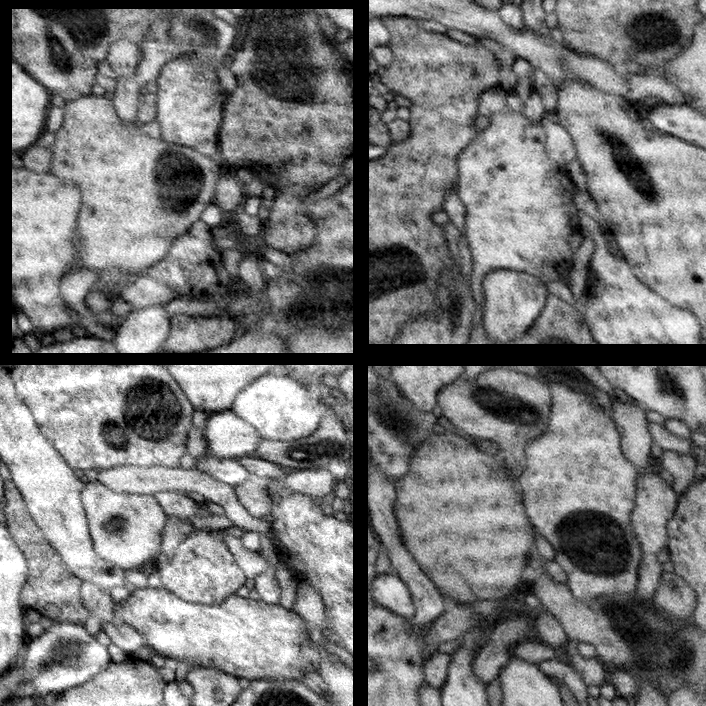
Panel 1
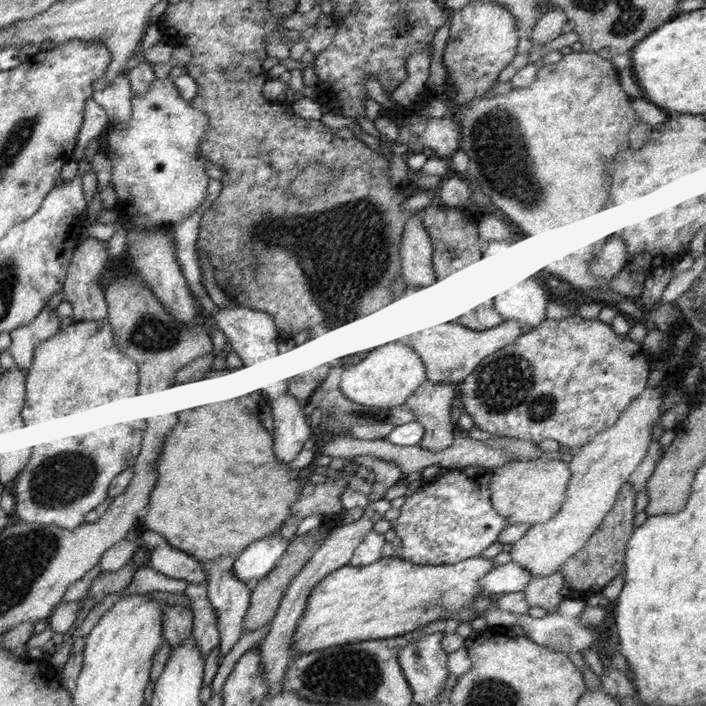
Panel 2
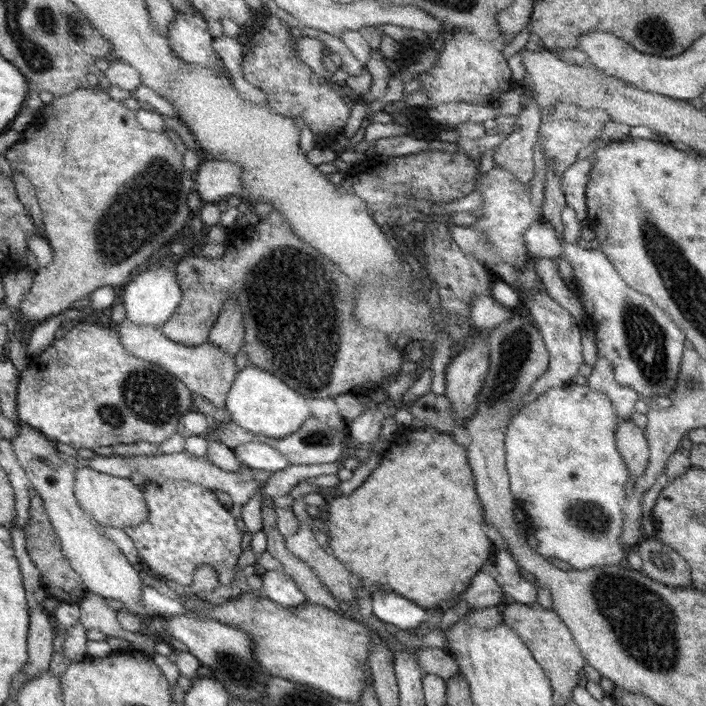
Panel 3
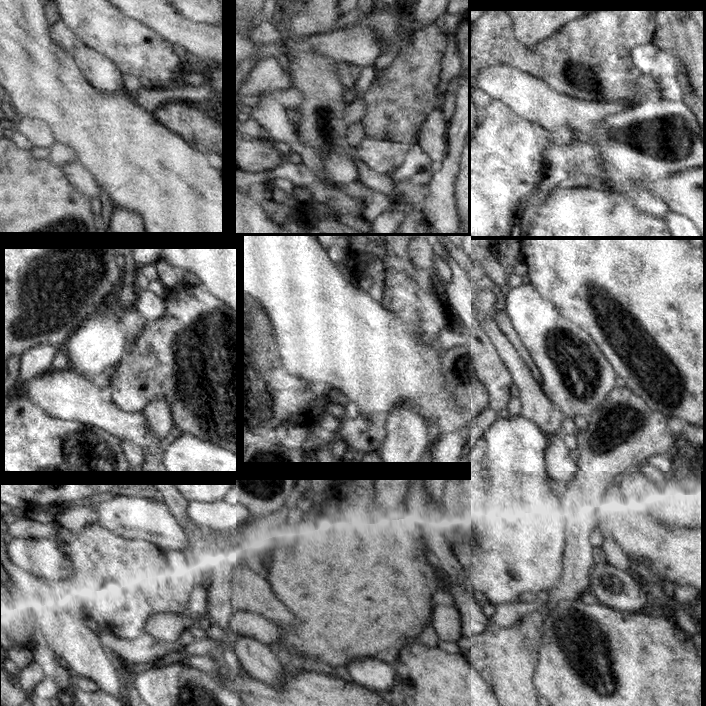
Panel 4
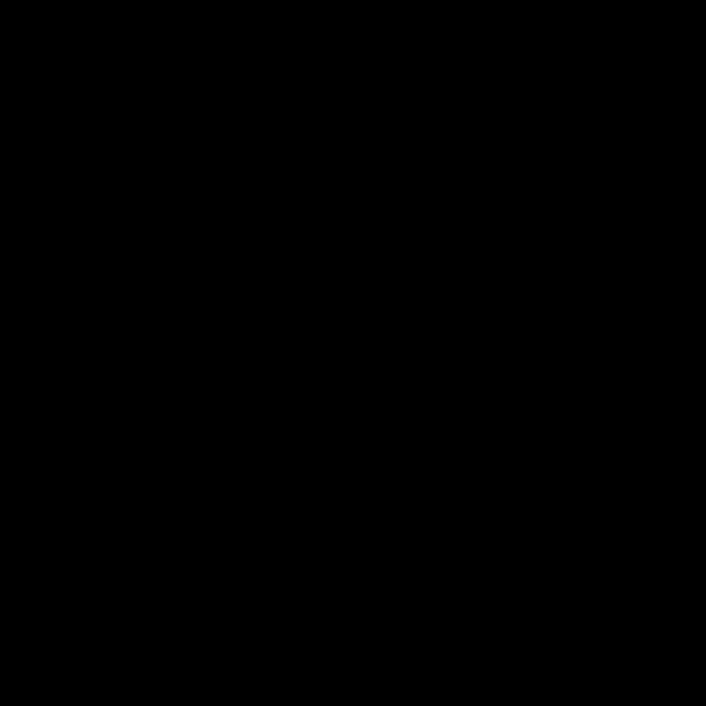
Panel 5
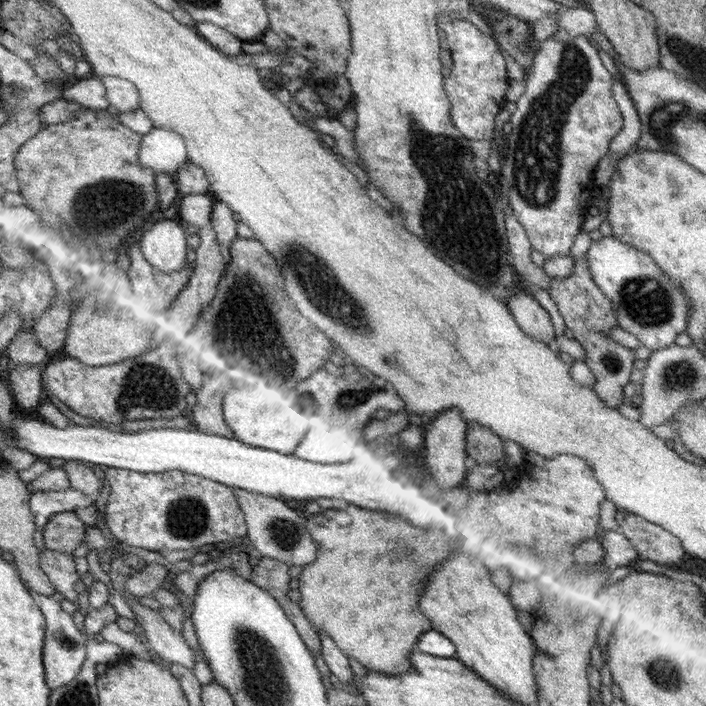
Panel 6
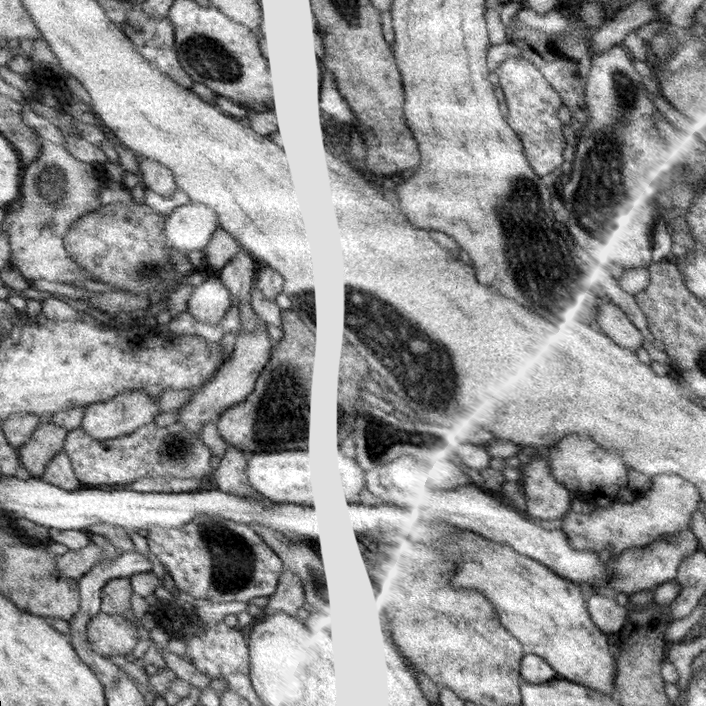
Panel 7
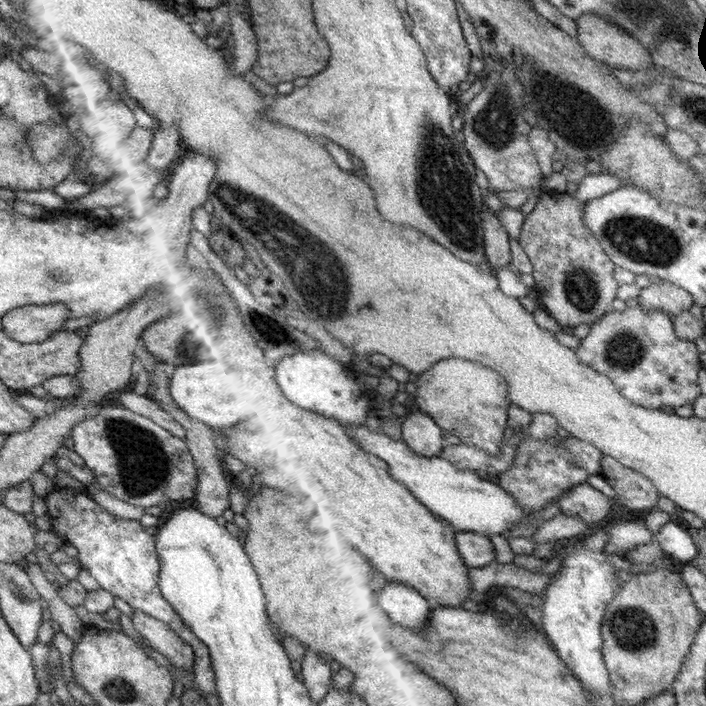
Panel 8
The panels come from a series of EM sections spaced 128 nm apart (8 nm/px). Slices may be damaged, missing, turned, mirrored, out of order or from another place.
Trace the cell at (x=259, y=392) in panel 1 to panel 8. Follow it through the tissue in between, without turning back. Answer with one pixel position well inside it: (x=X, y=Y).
(x=216, y=392)

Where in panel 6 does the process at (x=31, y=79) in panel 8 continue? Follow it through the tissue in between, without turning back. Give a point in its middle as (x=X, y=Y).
(x=22, y=93)

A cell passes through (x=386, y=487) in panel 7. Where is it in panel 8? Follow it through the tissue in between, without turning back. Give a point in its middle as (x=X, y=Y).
(x=311, y=379)

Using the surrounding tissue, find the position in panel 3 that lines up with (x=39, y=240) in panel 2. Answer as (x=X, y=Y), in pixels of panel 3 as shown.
(x=613, y=310)

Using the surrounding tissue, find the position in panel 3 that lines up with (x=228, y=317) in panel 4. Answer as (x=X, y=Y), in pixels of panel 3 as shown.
(x=292, y=259)

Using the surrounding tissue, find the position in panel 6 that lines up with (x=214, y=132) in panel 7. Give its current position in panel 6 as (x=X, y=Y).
(x=195, y=64)

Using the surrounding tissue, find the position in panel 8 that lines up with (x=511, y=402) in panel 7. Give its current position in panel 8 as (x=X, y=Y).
(x=394, y=329)

